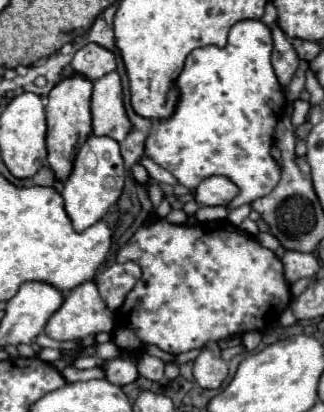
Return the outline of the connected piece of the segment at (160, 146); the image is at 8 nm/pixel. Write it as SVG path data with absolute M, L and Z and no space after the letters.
M261 20L237 22L231 28L227 44L223 48L217 46L195 48L187 56L185 68L175 80L175 86L179 88L175 112L169 118L152 120L153 130L145 138L145 156L157 162L161 168L169 170L183 186L195 188L201 180L209 176L229 178L239 188L239 194L235 196L235 200L227 204L227 210L239 208L247 202L267 196L267 192L275 188L281 176L281 170L277 162L271 158L269 150L273 144L275 124L283 112L281 108L285 106L285 94L271 66L271 50L273 50L271 30Z

